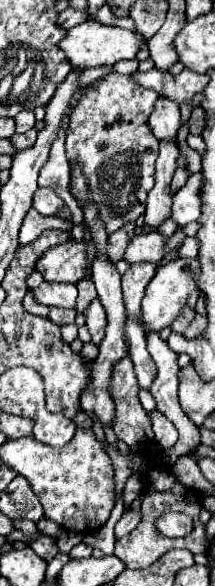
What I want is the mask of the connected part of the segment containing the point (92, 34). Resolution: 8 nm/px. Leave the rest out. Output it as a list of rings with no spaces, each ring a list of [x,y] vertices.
[[[88,19],[86,23],[80,23],[72,29],[68,29],[68,35],[62,39],[60,49],[66,53],[72,67],[78,69],[90,69],[98,65],[114,65],[120,59],[136,59],[136,53],[146,43],[146,37],[140,31],[120,29],[112,25],[104,25],[96,19]]]

